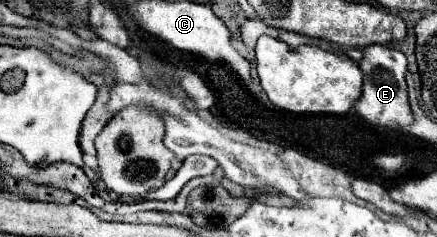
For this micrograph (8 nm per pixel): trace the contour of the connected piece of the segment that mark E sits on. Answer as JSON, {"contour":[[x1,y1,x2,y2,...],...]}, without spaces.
{"contour":[[369,45,365,47,365,55,359,61,359,67,365,75,365,81,363,81,363,95,355,103,355,111,371,125,385,129,399,129,413,123,413,113,411,107,407,105,407,83,405,83,407,57,401,51,385,45]]}

